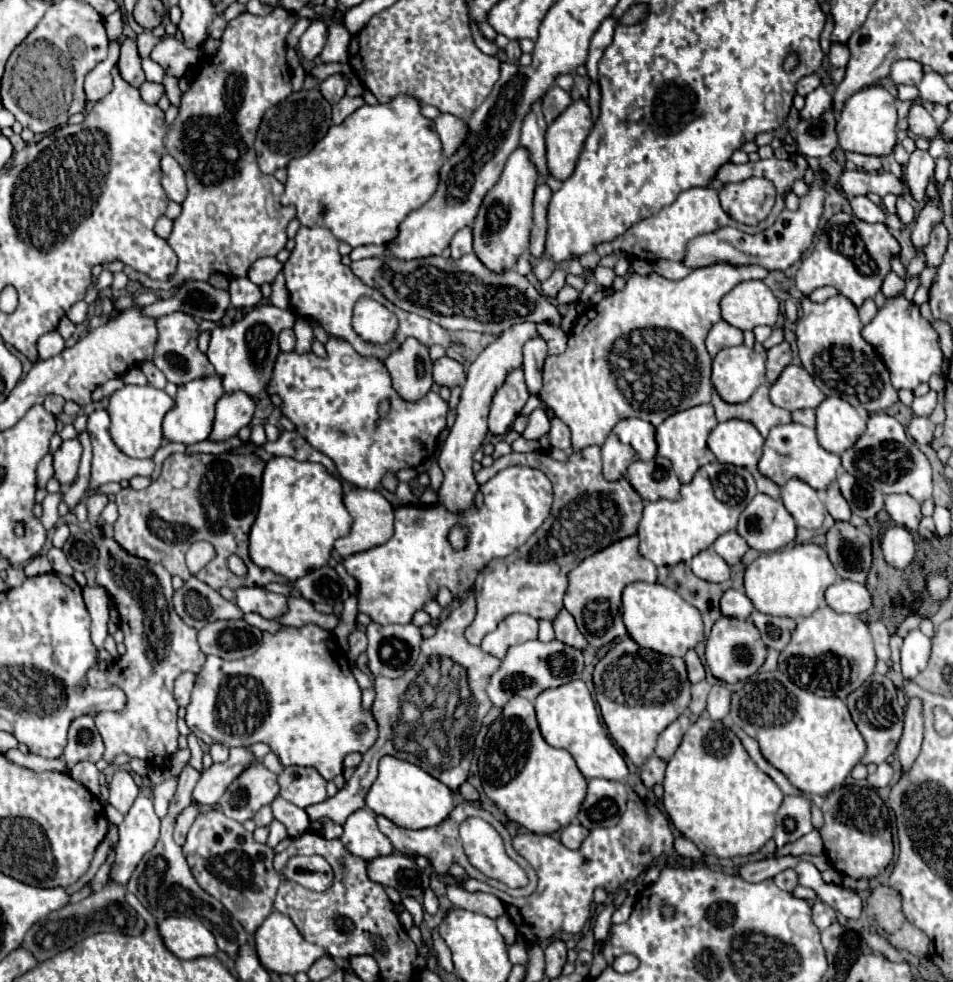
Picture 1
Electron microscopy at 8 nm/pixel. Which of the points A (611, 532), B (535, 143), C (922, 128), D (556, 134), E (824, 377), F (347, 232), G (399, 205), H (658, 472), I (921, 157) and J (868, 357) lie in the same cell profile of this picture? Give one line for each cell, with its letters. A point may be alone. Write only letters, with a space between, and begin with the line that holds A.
A
B
C
D
E J
F G
H
I

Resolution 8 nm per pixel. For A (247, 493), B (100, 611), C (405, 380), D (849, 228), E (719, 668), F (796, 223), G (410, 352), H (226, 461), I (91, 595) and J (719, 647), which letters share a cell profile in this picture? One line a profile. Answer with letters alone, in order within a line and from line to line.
A H
B I
C G
D
E J
F

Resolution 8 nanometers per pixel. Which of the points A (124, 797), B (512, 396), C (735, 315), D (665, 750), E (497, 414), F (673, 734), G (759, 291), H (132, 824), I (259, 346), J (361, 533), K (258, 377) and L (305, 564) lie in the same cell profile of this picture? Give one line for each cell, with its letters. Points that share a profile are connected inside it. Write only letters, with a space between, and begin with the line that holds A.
A
B E
C G
D F
H
I K
J
L

